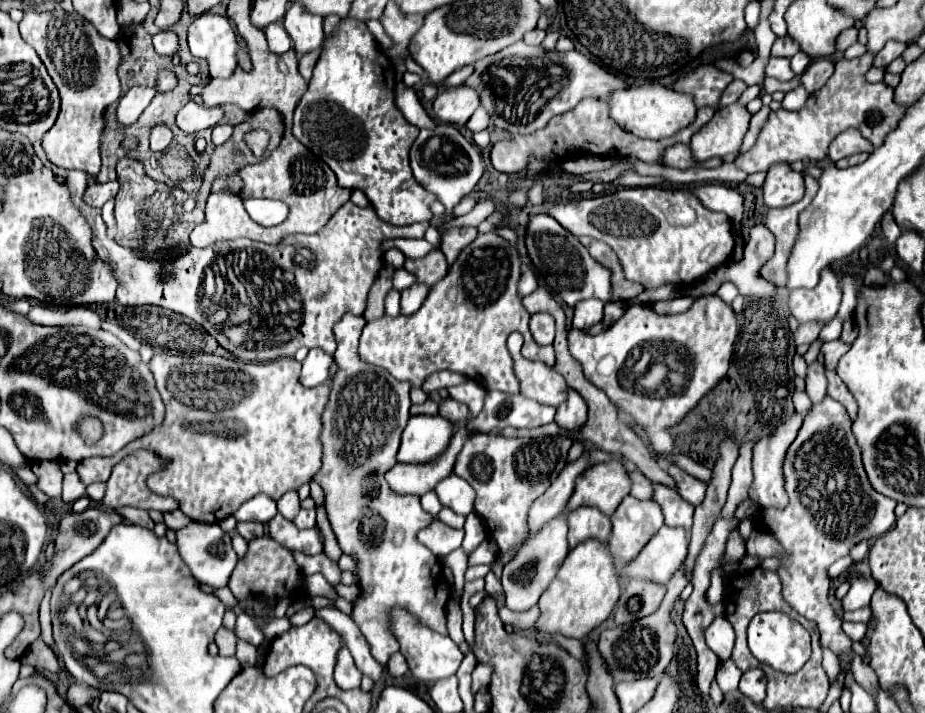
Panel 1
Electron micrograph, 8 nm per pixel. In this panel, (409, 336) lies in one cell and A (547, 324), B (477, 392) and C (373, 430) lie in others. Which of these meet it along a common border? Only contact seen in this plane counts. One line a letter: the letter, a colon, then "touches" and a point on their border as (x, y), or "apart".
A: touches (533, 336)
B: touches (476, 383)
C: touches (381, 368)

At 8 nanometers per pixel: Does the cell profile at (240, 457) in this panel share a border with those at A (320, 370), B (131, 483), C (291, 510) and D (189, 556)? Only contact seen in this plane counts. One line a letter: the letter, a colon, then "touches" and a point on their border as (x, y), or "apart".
A: touches (304, 385)
B: touches (148, 475)
C: touches (287, 491)
D: touches (204, 522)

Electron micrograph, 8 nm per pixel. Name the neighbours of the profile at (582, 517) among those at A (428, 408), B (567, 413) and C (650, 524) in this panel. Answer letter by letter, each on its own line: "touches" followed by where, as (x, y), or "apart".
A: apart
B: apart
C: touches (611, 528)

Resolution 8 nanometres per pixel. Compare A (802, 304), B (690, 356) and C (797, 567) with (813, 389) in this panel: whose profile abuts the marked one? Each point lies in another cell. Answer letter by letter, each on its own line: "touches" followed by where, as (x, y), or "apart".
A: apart
B: apart
C: touches (820, 401)

